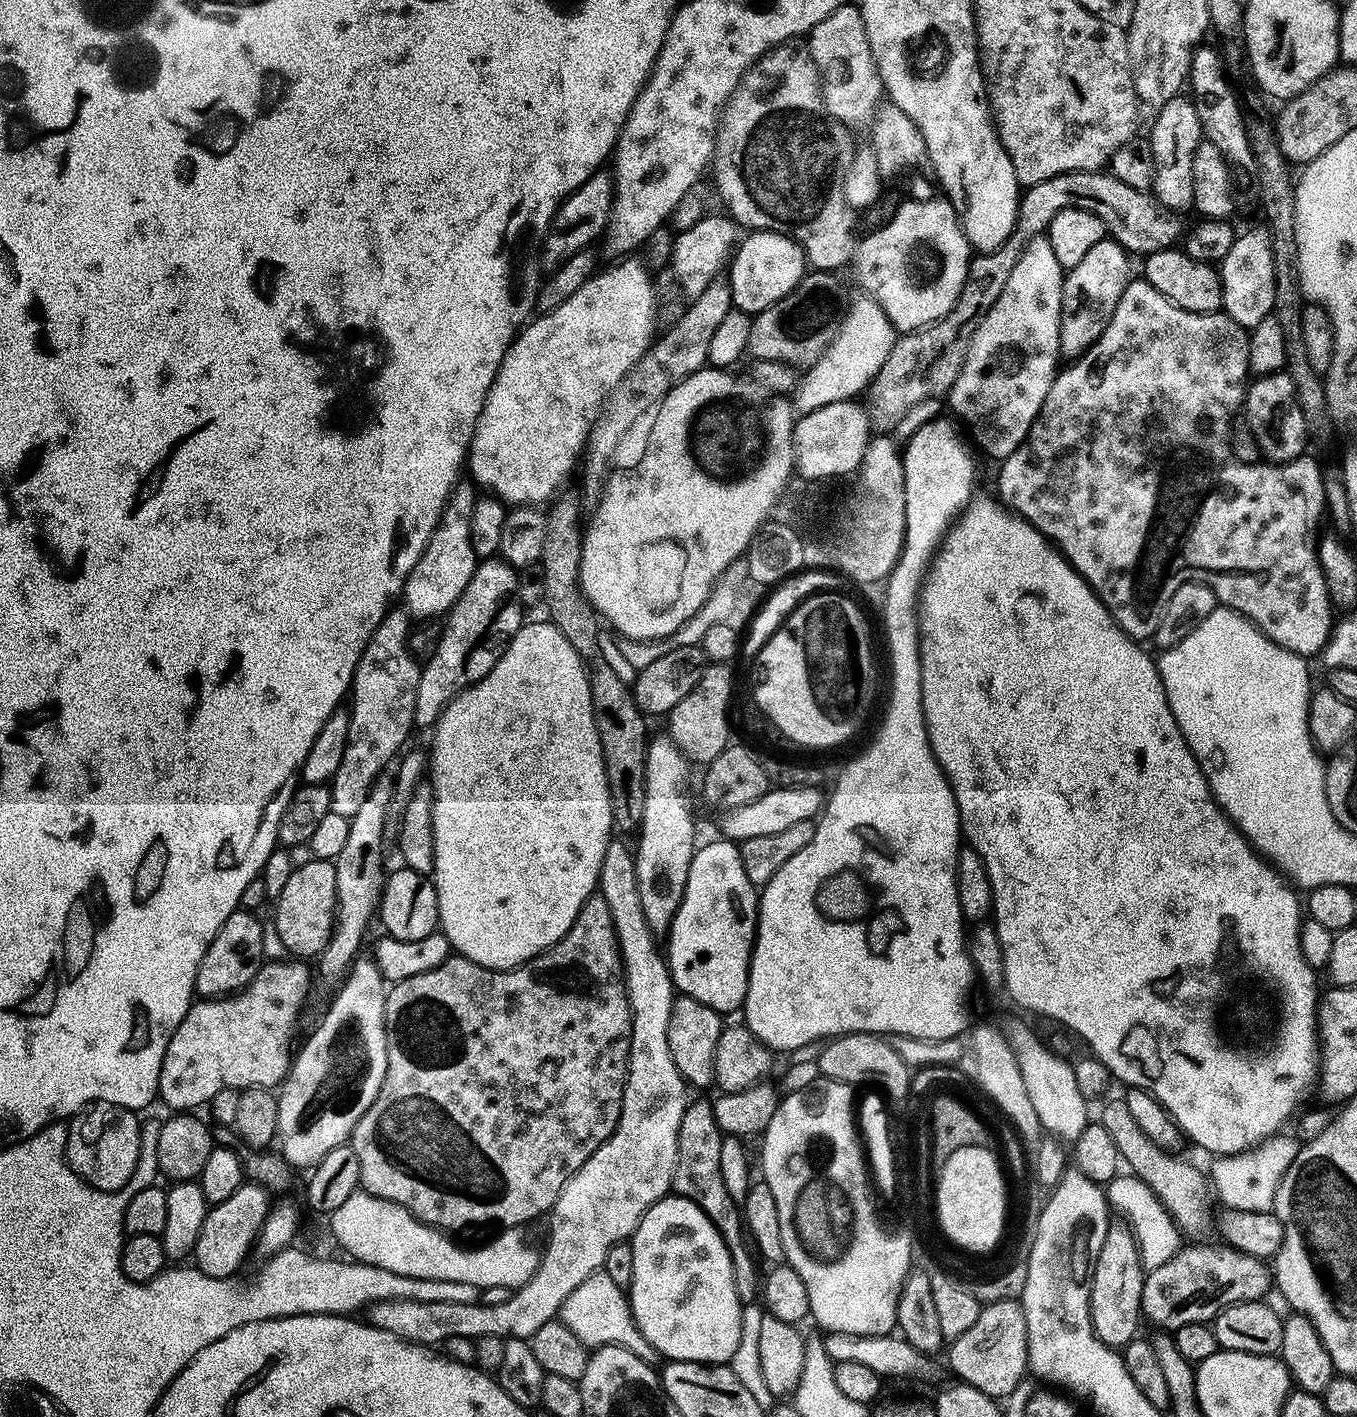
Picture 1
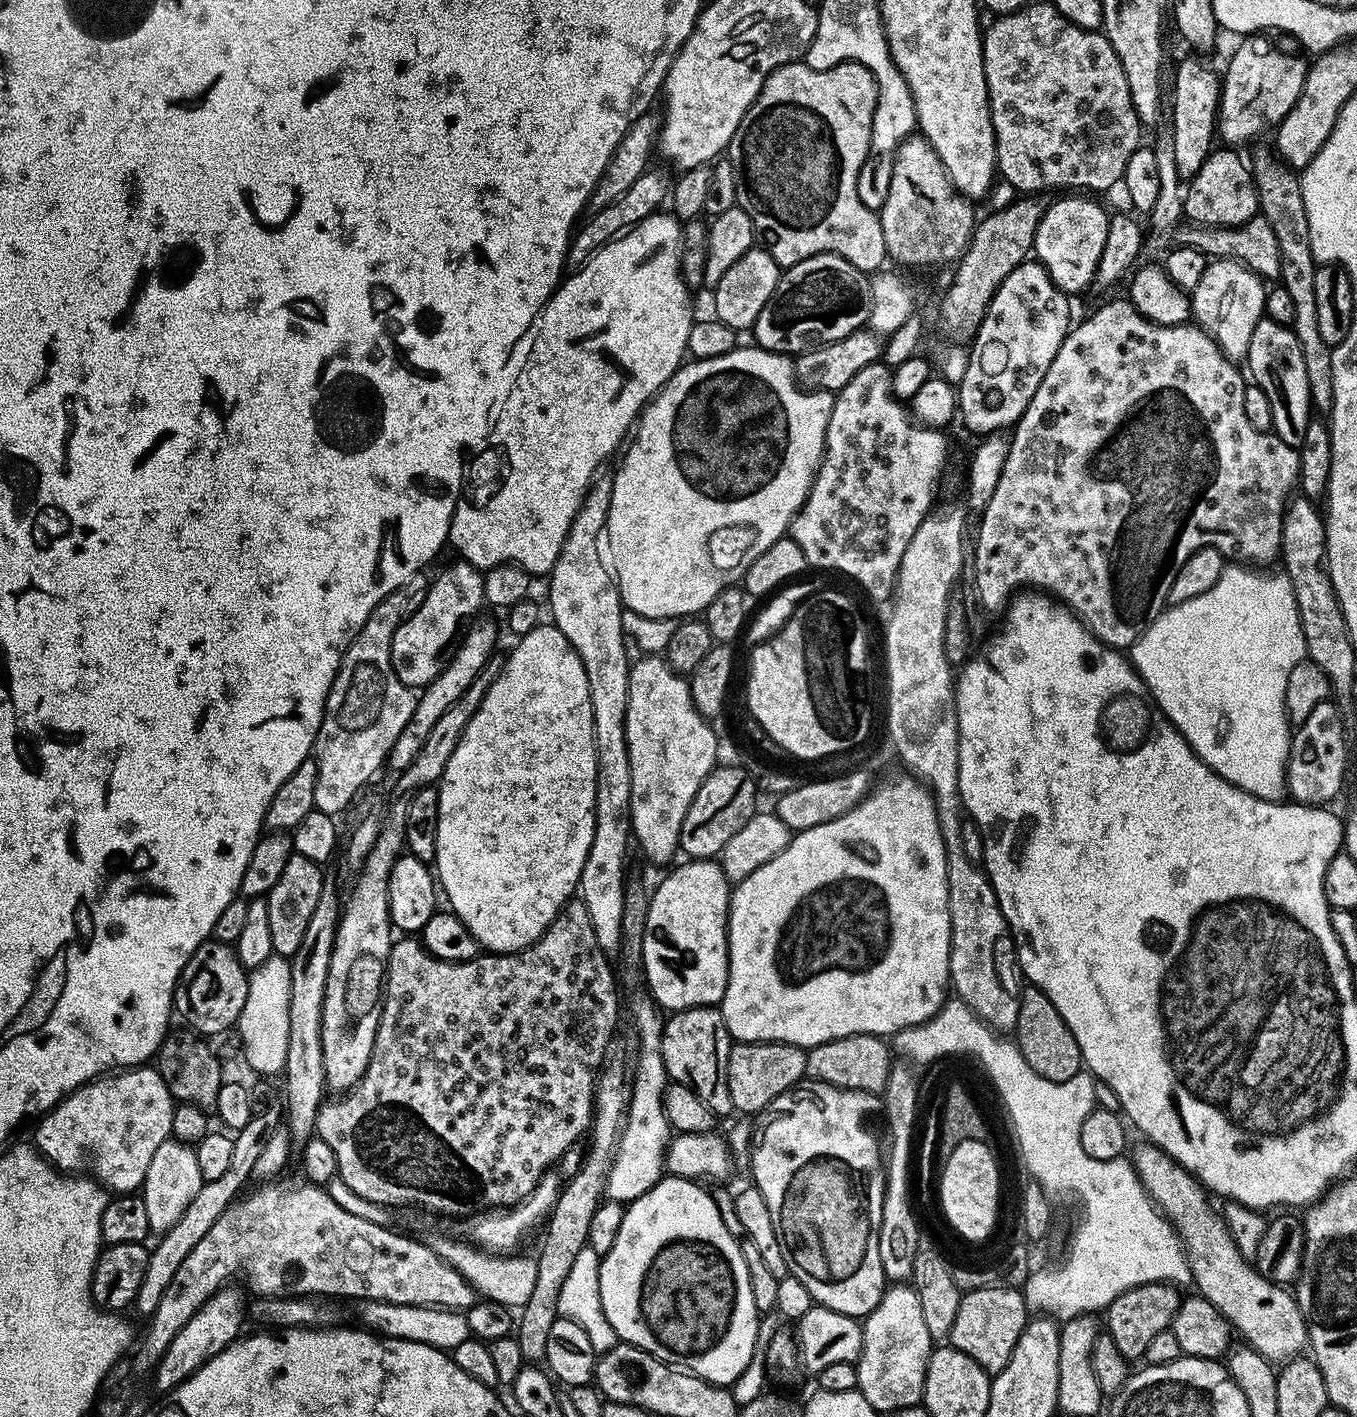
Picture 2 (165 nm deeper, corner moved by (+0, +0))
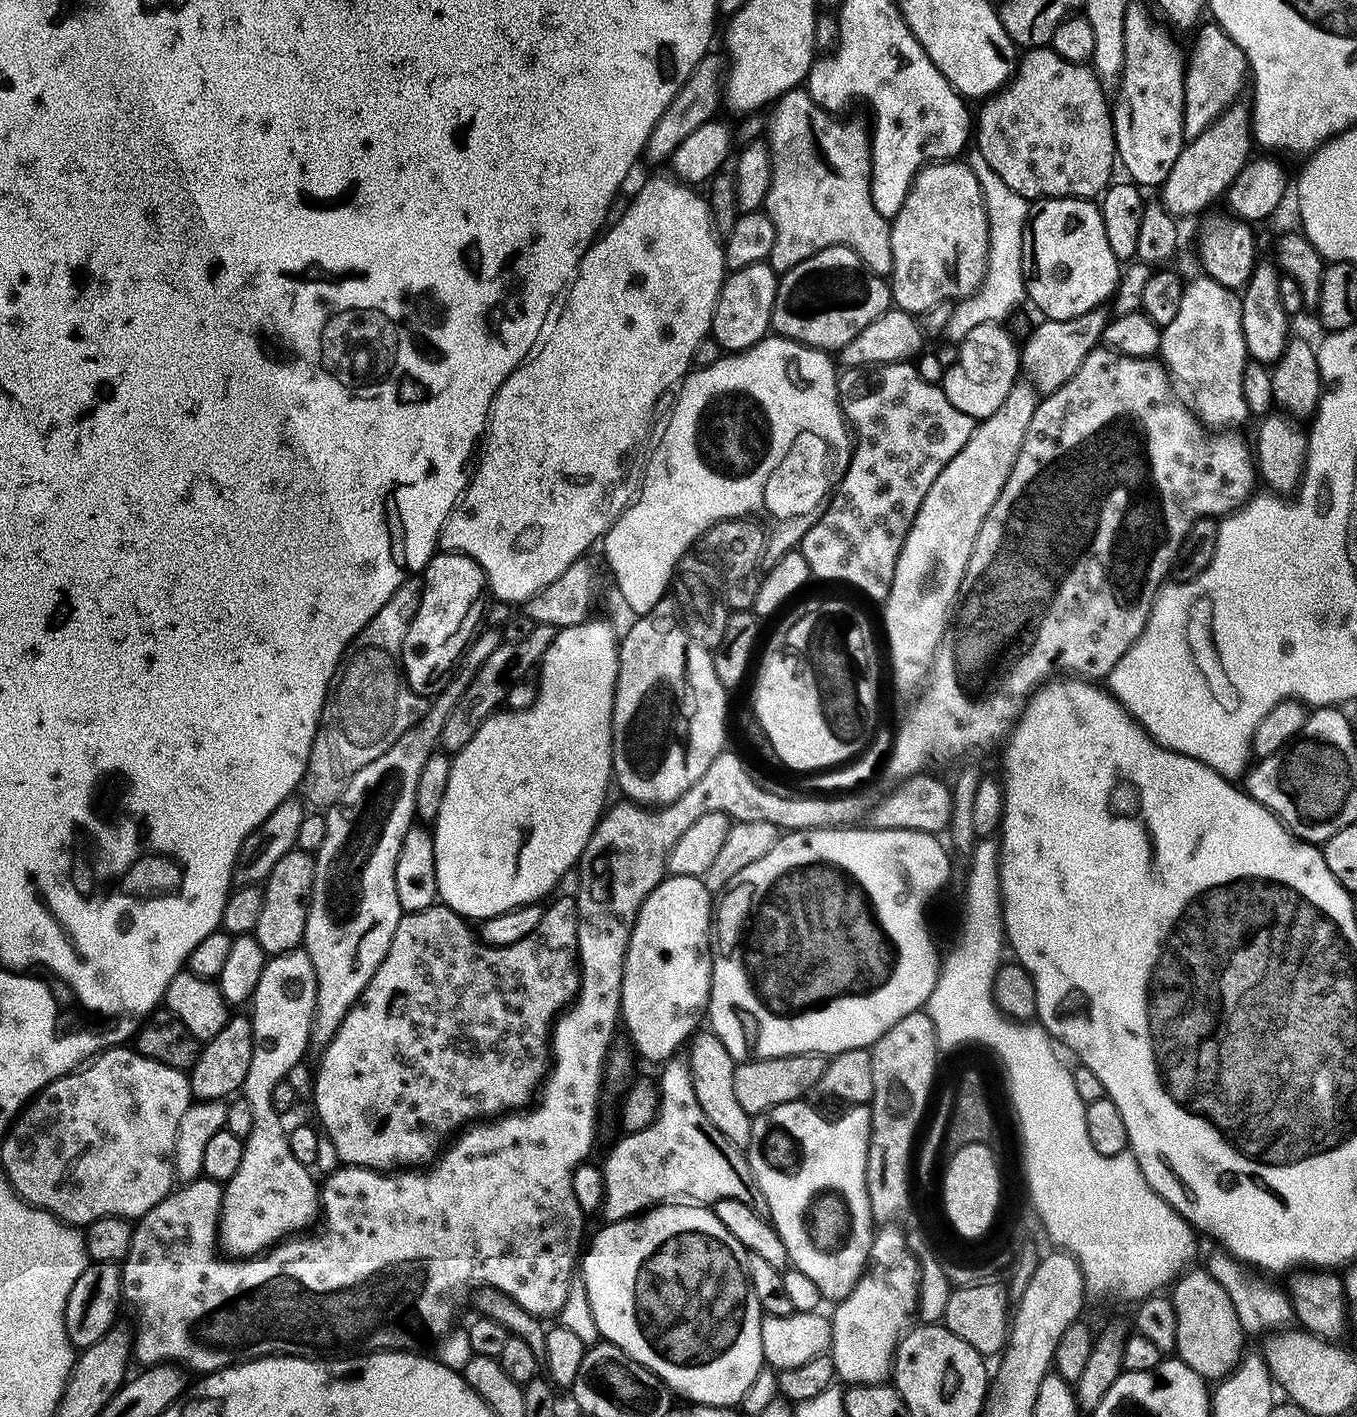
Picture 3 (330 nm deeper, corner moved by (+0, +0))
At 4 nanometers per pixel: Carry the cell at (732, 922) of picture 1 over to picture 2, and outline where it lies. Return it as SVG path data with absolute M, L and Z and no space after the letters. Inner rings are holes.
M689 859L684 863L688 864L682 865L681 868L674 869L665 880L661 879L659 883L657 883L656 893L652 895L652 901L650 902L650 914L646 914L644 941L640 947L642 965L644 964L644 980L648 983L649 988L647 988L647 991L650 993L652 999L656 1001L657 1005L668 1014L681 1012L687 1008L707 1008L709 1006L719 1005L724 999L726 986L728 985L728 898L730 895L728 879L715 859Z

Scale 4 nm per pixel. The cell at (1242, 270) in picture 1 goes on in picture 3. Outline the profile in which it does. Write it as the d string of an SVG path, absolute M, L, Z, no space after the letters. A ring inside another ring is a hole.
M1203 274L1197 275L1197 280L1188 280L1184 285L1184 293L1182 294L1182 306L1178 306L1178 315L1174 317L1174 322L1170 322L1160 333L1159 359L1165 368L1172 382L1173 388L1176 390L1177 396L1192 409L1200 418L1201 424L1212 430L1232 430L1240 424L1244 419L1249 419L1250 413L1246 406L1246 398L1242 398L1242 370L1246 361L1249 359L1248 348L1244 345L1244 335L1242 334L1242 306L1240 305L1240 296L1235 291L1226 286L1222 286L1218 282L1214 282L1208 276Z

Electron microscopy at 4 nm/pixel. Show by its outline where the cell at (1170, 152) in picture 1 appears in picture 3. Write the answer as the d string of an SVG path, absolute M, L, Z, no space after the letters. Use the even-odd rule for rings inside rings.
M1201 23L1195 29L1197 32L1192 40L1192 49L1187 49L1186 52L1182 118L1185 141L1198 138L1233 102L1239 101L1240 91L1243 88L1245 91L1246 81L1250 76L1248 59L1242 46L1238 46L1238 42L1234 42L1234 38L1230 38L1230 34L1226 34L1220 24L1207 23Z

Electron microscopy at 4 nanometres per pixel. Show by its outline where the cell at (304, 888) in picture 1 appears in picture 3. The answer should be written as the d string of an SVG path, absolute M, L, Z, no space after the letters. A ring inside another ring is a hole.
M299 850L287 852L274 866L274 870L263 881L262 914L258 914L256 941L269 957L280 956L284 952L297 951L303 945L306 930L308 900L312 896L312 879L314 878L314 860L309 853Z

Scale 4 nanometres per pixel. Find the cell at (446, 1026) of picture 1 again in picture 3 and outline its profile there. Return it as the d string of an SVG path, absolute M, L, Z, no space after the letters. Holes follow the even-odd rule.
M571 895L558 897L552 905L549 903L542 914L542 922L538 922L538 926L534 926L526 938L518 938L518 942L510 946L497 948L483 943L473 925L443 902L431 904L426 910L404 912L398 922L398 930L394 930L390 950L386 950L386 958L382 958L382 966L378 966L366 990L348 1009L346 1018L342 1018L337 1032L318 1056L320 1065L316 1068L312 1100L316 1103L316 1116L321 1124L319 1127L326 1139L334 1144L337 1161L344 1166L377 1170L408 1170L413 1166L424 1166L437 1159L442 1148L440 1139L447 1132L455 1133L469 1122L495 1118L531 1105L548 1075L552 1026L557 1016L576 999L579 992L578 910Z

